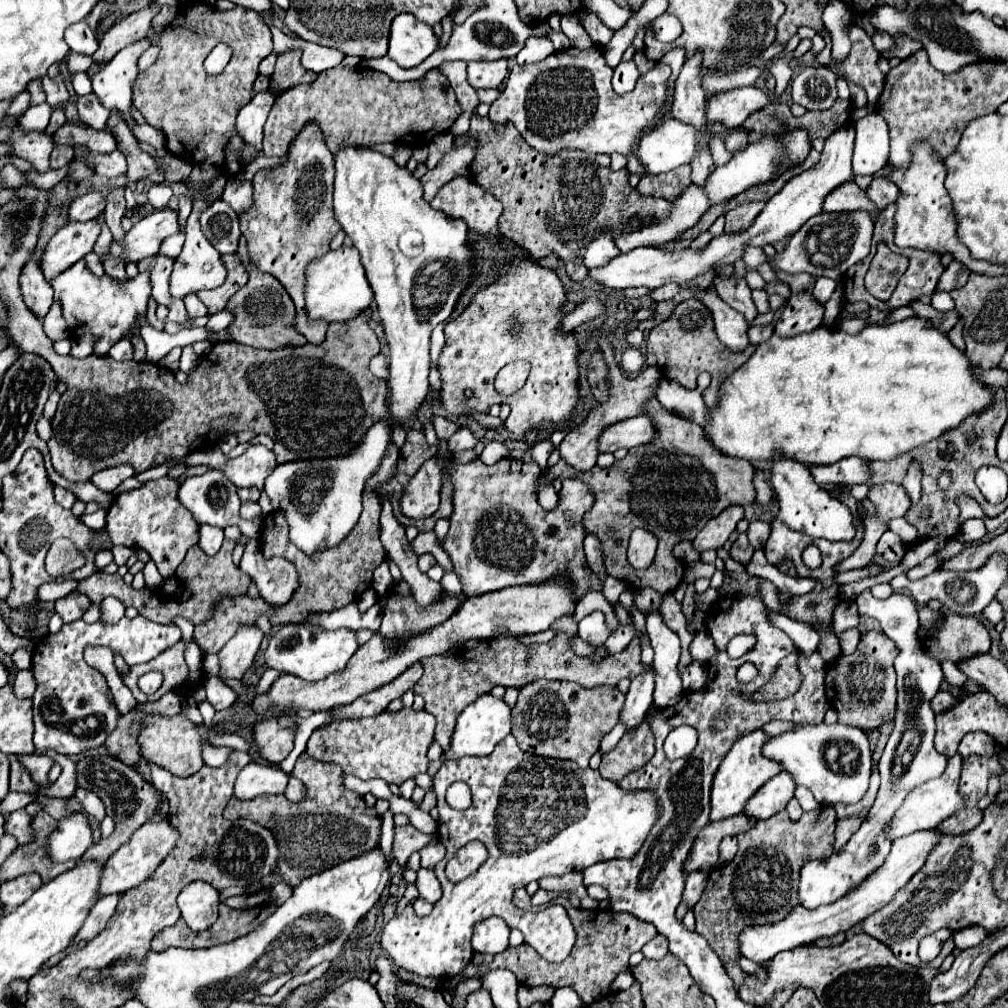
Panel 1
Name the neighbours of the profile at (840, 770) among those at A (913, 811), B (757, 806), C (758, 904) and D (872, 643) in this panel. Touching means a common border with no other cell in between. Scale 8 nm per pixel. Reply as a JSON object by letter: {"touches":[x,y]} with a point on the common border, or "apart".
{"A":"apart","B":{"touches":[790,776]},"C":{"touches":[827,803]},"D":{"touches":[851,725]}}

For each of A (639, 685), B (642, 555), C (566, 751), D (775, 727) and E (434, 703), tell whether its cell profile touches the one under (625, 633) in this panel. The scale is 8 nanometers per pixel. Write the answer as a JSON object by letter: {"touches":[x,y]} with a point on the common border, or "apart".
{"A":"apart","B":"apart","C":"apart","D":"apart","E":{"touches":[624,648]}}

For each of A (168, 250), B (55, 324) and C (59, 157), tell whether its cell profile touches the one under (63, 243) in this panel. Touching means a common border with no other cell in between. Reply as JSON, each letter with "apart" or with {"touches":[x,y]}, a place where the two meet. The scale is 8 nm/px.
{"A":"apart","B":"apart","C":"apart"}

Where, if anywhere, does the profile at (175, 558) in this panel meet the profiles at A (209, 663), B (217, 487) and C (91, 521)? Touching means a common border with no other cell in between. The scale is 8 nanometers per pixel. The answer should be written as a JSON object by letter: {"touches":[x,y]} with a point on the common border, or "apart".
{"A":"apart","B":{"touches":[185,506]},"C":{"touches":[106,518]}}

